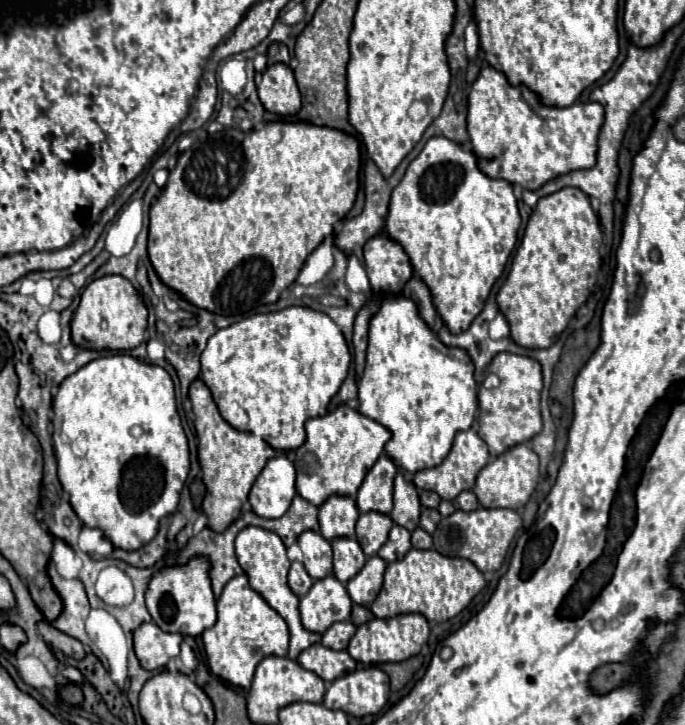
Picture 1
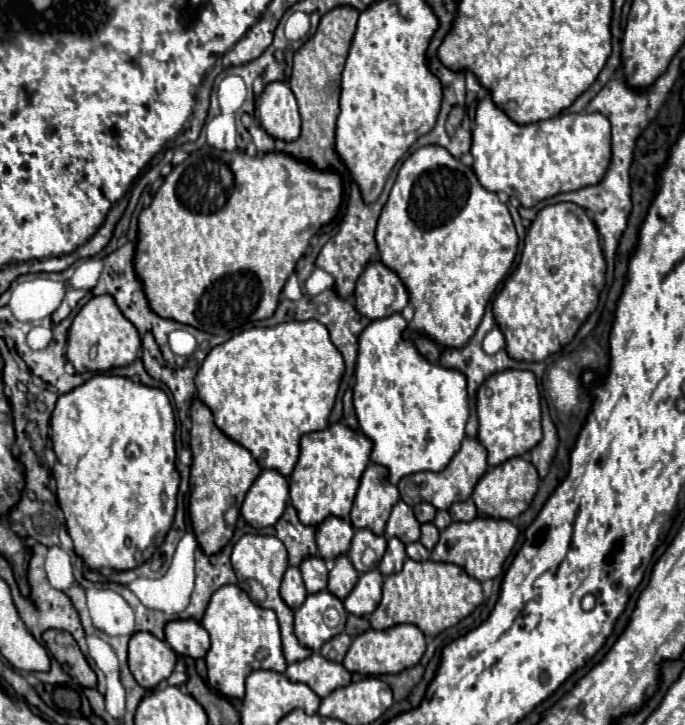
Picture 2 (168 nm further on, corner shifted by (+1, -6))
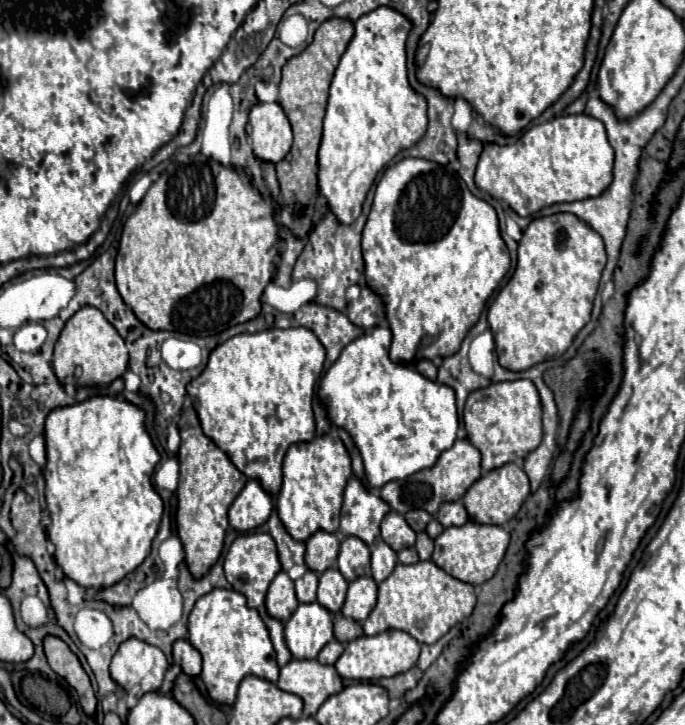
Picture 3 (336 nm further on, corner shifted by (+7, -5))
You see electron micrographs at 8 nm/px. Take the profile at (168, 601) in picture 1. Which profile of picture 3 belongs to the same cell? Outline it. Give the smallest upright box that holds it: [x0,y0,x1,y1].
[174,640,202,676]

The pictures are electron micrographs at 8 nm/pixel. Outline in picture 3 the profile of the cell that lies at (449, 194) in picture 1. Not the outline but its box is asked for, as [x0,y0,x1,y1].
[362,158,510,364]

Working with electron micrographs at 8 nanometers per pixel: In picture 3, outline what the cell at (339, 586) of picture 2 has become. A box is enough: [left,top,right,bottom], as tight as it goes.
[318,568,348,612]

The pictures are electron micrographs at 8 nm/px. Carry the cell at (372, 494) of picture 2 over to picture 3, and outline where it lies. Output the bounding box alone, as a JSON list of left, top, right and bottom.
[340,476,390,546]

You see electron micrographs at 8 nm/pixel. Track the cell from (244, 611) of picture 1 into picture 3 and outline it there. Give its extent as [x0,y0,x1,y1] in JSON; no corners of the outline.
[188,588,278,706]

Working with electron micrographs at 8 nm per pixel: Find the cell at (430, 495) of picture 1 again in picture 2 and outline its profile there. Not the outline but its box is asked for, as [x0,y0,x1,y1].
[414,503,436,523]

